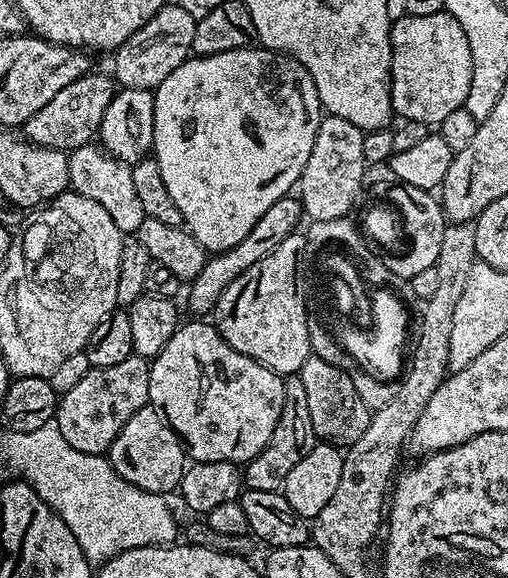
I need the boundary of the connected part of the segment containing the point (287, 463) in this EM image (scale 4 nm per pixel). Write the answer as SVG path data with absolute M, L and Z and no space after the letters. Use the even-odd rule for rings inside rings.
M290 375L285 378L286 402L280 411L280 419L276 423L276 431L272 431L272 439L259 451L258 454L245 462L244 485L246 489L256 491L279 492L288 479L288 471L308 455L308 451L316 444L314 428L312 427L312 415L308 415L308 395L304 395L304 383L301 376Z

